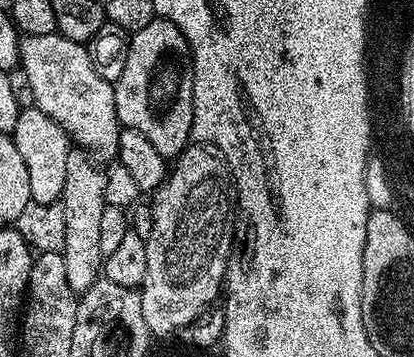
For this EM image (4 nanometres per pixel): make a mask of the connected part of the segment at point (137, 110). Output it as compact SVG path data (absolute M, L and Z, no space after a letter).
M155 17L150 24L131 34L128 62L114 85L119 124L125 130L144 133L152 146L167 157L176 157L191 142L194 72L190 46L172 21Z

